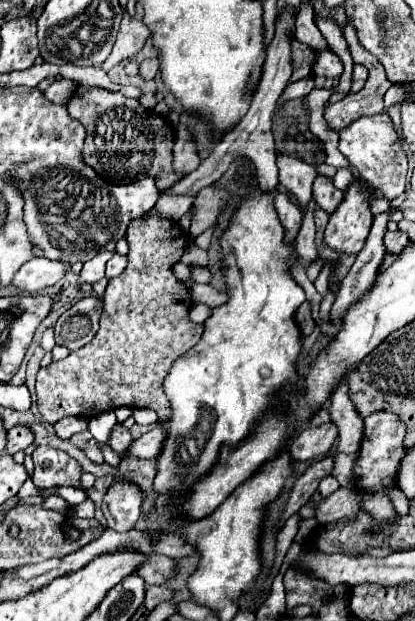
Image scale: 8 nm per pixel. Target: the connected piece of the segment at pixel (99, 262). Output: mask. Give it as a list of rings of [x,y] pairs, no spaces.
[[[104,250],[104,252],[96,254],[92,260],[84,262],[84,268],[82,268],[80,276],[78,276],[78,282],[80,282],[80,284],[84,284],[84,282],[94,284],[94,282],[102,280],[102,278],[104,278],[104,266],[106,266],[108,258],[110,258],[110,252]]]

